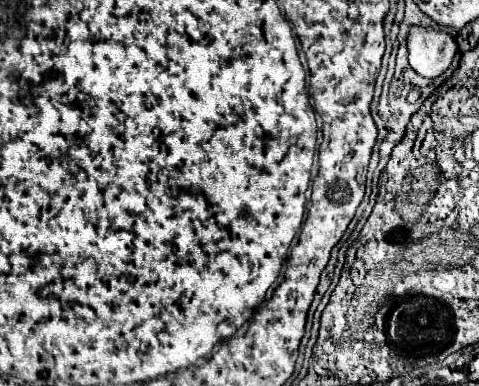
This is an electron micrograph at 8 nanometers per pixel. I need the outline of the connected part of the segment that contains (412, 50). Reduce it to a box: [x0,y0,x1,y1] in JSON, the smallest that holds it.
[407,28,457,78]

